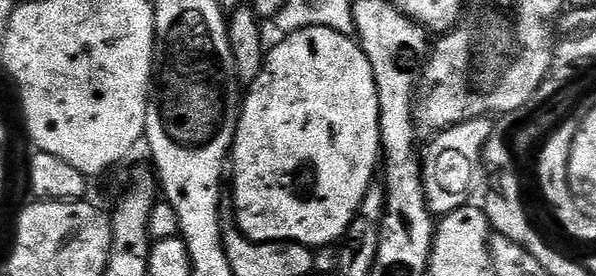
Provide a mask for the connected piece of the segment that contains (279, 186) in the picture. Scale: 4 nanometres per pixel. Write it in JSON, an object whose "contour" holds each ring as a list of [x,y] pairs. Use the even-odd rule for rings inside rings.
{"contour":[[[316,26],[315,28],[305,28],[299,32],[292,32],[281,37],[283,40],[278,45],[271,47],[266,53],[266,65],[262,67],[262,72],[256,78],[256,82],[249,85],[248,91],[245,93],[240,115],[238,117],[238,132],[234,136],[234,147],[232,149],[232,176],[234,172],[234,216],[236,226],[250,240],[255,240],[263,244],[264,242],[272,242],[273,240],[291,240],[297,244],[306,244],[309,248],[319,249],[323,246],[333,245],[335,242],[341,241],[343,237],[350,231],[350,225],[354,223],[359,215],[362,207],[362,199],[366,197],[366,191],[375,183],[374,167],[379,167],[380,153],[382,152],[382,127],[380,126],[380,98],[378,97],[378,87],[376,86],[376,78],[372,70],[372,62],[368,62],[368,58],[364,54],[361,44],[353,35],[345,32],[337,32],[336,30],[328,30],[324,26]]]}

